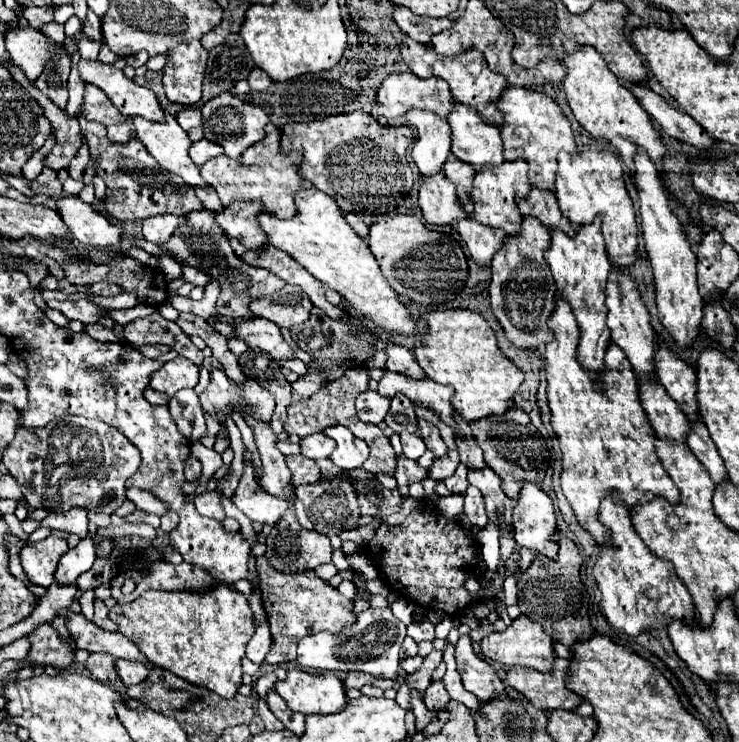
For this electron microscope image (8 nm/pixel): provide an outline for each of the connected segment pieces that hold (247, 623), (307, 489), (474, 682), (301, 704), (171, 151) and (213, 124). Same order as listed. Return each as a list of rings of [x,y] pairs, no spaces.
[[[216,581],[216,589],[210,589],[208,593],[168,593],[150,589],[132,603],[116,603],[114,609],[110,609],[110,619],[118,625],[118,631],[128,637],[154,665],[168,669],[194,685],[208,687],[210,691],[226,699],[234,697],[238,687],[242,685],[240,661],[244,657],[246,643],[256,631],[256,625],[246,597],[240,591],[232,589],[232,585]]]
[[[336,477],[336,479],[330,479],[330,481],[318,481],[318,483],[312,483],[312,485],[300,485],[300,487],[294,489],[294,493],[304,503],[308,519],[314,523],[316,531],[320,531],[320,533],[340,535],[342,531],[354,529],[358,519],[360,519],[354,479]]]
[[[462,635],[456,643],[456,663],[462,677],[462,685],[474,693],[480,701],[488,701],[504,693],[504,681],[498,677],[496,669],[472,649],[472,639]]]
[[[292,669],[284,681],[274,685],[274,689],[292,711],[300,711],[304,715],[340,713],[340,709],[348,705],[346,687],[332,673],[312,675],[302,669]]]
[[[166,113],[166,123],[152,123],[142,117],[134,117],[136,137],[148,149],[148,153],[162,165],[162,169],[182,177],[190,187],[212,191],[198,171],[198,165],[188,157],[192,145],[188,133],[178,125],[176,117]]]
[[[220,93],[218,97],[210,99],[202,107],[202,115],[204,115],[204,123],[202,123],[204,137],[208,141],[216,141],[218,145],[222,145],[228,157],[240,157],[240,153],[244,153],[244,149],[248,149],[256,141],[262,141],[266,135],[264,127],[270,123],[268,115],[260,107],[256,107],[252,103],[244,103],[244,101],[236,99],[232,93]]]

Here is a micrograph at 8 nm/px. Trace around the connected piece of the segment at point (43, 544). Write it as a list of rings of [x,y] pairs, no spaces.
[[[50,535],[38,543],[30,543],[22,547],[20,561],[28,579],[36,585],[50,587],[54,583],[56,565],[62,553],[66,553],[68,543],[56,535]]]

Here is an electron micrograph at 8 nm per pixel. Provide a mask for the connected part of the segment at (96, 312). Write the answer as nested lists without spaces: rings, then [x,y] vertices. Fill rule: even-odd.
[[[68,299],[66,301],[48,301],[48,307],[50,309],[58,309],[68,319],[78,319],[82,323],[96,323],[104,315],[104,309],[96,307],[88,299],[78,299],[78,301],[68,301]]]

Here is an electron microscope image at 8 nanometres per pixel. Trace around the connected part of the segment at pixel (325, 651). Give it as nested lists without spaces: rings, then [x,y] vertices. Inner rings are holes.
[[[368,607],[366,611],[358,613],[356,623],[344,629],[338,635],[318,633],[312,637],[304,637],[298,645],[296,661],[304,669],[312,671],[362,671],[382,679],[398,679],[398,653],[400,645],[406,637],[406,625],[394,617],[390,607],[376,609]]]

